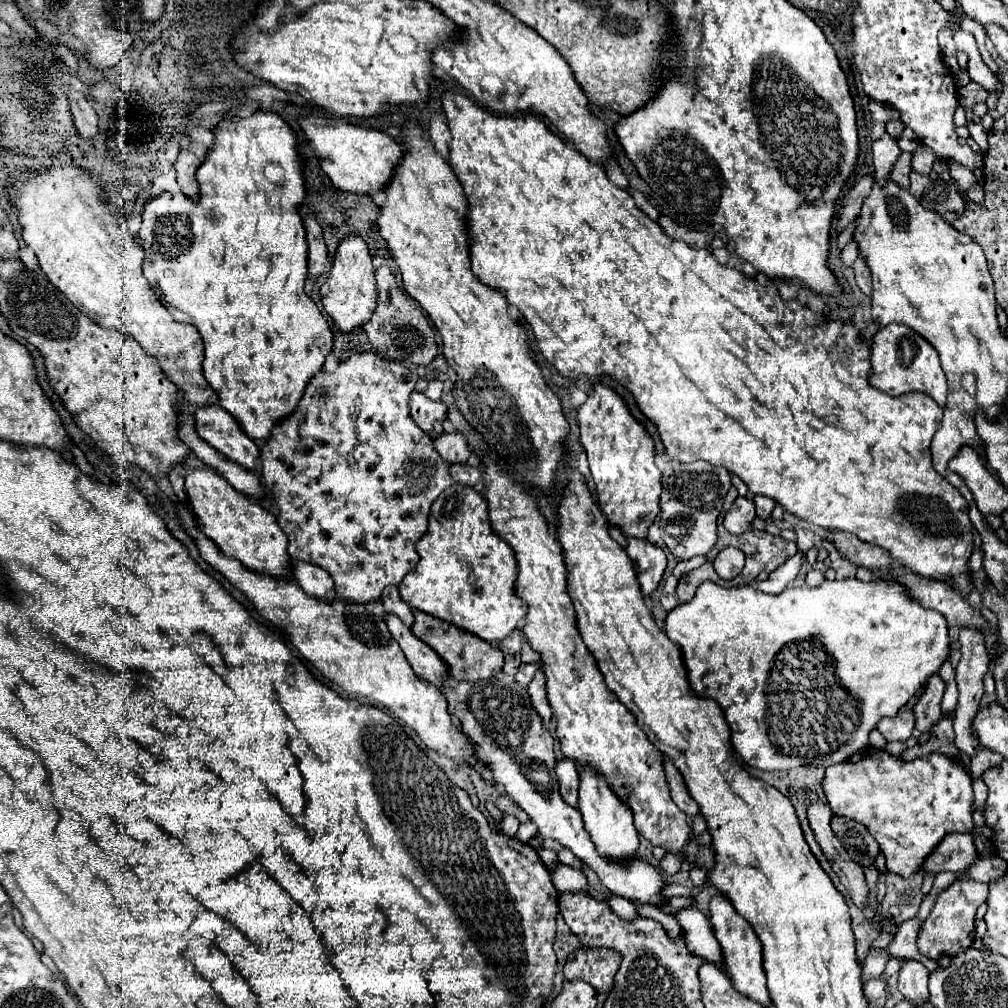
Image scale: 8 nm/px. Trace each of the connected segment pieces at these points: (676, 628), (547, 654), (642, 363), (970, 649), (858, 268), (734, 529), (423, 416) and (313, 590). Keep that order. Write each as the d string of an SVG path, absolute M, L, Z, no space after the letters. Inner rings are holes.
M842 579L842 581L824 581L820 587L788 587L780 595L768 595L764 591L758 591L754 587L734 587L724 589L712 581L704 581L694 599L688 603L682 603L674 607L666 617L666 635L670 641L680 645L684 665L688 671L688 683L692 691L700 697L714 699L722 711L724 719L732 731L732 747L734 751L750 765L762 771L782 771L792 769L798 765L816 765L816 767L830 767L834 763L840 763L848 757L852 757L856 751L864 749L868 745L868 733L876 727L876 723L882 717L894 717L900 707L904 707L912 697L918 695L918 691L924 689L926 681L938 673L942 663L950 657L950 637L948 637L948 623L946 619L934 611L920 605L920 601L912 599L908 595L908 589L900 585L898 579L872 579L872 581L860 581L860 579ZM778 661L778 673L772 673L774 665Z
M486 461L484 483L492 529L514 549L518 559L516 593L528 605L522 631L530 647L542 655L548 679L548 701L558 721L556 735L562 753L578 767L590 767L608 781L618 799L632 809L636 829L644 839L666 849L666 853L682 853L694 843L694 829L686 813L680 811L670 797L664 755L638 727L636 717L606 687L594 655L580 639L574 605L568 595L568 569L560 545L548 535L546 519L538 513L536 503L492 461Z
M446 93L442 97L442 103L444 113L448 117L448 127L452 131L450 165L458 181L462 183L466 197L470 199L468 227L472 237L470 241L472 271L486 285L506 291L508 303L516 305L530 323L542 355L564 377L578 381L580 377L594 379L604 373L612 375L618 383L622 383L634 393L640 411L658 425L664 449L672 459L678 459L682 463L704 459L710 461L712 465L726 467L732 475L738 475L748 485L750 493L776 499L792 515L826 529L852 533L866 543L878 545L886 549L892 559L900 561L914 573L956 583L954 589L960 595L966 595L970 591L966 561L972 553L972 521L968 517L966 499L932 467L930 441L942 421L942 407L936 405L932 397L928 397L926 393L904 393L902 397L890 397L874 389L868 383L872 369L870 353L858 343L856 339L858 329L854 325L812 315L812 311L800 305L798 299L788 303L784 301L782 309L782 299L770 285L764 287L756 279L746 277L740 271L730 269L726 265L720 265L716 257L706 249L692 249L684 241L674 241L660 229L658 223L654 223L644 211L640 211L634 205L634 199L628 191L616 187L608 179L600 163L590 163L584 155L576 153L576 149L568 147L560 137L556 137L538 117L494 115L458 93Z
M962 627L960 629L960 643L962 643L962 657L960 663L956 667L956 683L958 683L958 691L960 691L960 699L958 699L958 707L956 707L956 717L954 717L954 731L956 731L956 747L966 753L966 755L976 755L980 745L976 741L976 737L972 737L972 727L970 721L972 717L978 713L980 709L980 699L984 695L984 675L988 673L988 667L992 663L990 653L986 649L984 643L984 635L974 629L974 627Z
M858 257L858 259L854 261L852 269L854 269L854 273L856 273L856 283L858 283L858 287L870 297L870 293L872 293L872 281L870 281L870 269L868 269L868 265L866 265L866 259L864 259L864 257Z
M738 497L724 517L724 527L730 533L744 533L746 529L750 529L754 517L756 517L754 501L750 497Z
M414 391L412 393L412 417L426 433L430 433L436 439L444 433L442 423L448 417L448 407L440 401L436 403L436 401L428 399L420 391Z
M292 561L292 565L296 565L296 583L300 583L304 593L330 603L338 599L334 591L334 581L324 569L320 569L318 565L308 565L304 561Z

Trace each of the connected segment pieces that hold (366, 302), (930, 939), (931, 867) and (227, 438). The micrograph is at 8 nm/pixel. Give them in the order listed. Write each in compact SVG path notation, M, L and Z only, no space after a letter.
M346 237L338 245L332 271L326 279L326 283L320 289L324 311L334 319L334 325L342 333L350 333L354 327L362 327L370 321L376 303L378 303L378 291L376 291L376 279L374 279L374 265L368 251L368 245L362 237Z
M968 879L968 881L956 881L952 889L944 891L938 895L934 911L931 911L927 919L920 927L918 933L918 951L926 955L928 959L938 961L940 957L954 957L958 953L964 953L966 949L972 947L976 927L970 925L974 923L976 909L986 902L989 893L989 885L984 882Z
M948 833L944 841L940 841L940 845L928 855L928 861L924 863L924 871L962 873L976 859L978 859L978 851L972 843L972 835Z
M208 405L208 409L192 409L196 419L196 433L212 445L222 457L256 471L256 459L260 455L258 445L244 433L240 423L220 405Z

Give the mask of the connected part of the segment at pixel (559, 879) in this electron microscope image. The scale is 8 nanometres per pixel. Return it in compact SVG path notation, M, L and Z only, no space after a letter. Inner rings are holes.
M560 863L554 871L552 871L552 883L558 889L558 893L578 893L578 891L588 891L588 879L580 869L574 869L570 865Z

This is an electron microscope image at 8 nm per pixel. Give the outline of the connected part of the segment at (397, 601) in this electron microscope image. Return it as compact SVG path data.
M388 585L388 589L384 589L384 593L382 593L382 605L384 605L386 613L394 613L396 617L402 619L402 623L406 627L412 627L412 623L414 623L412 609L402 601L396 585Z

